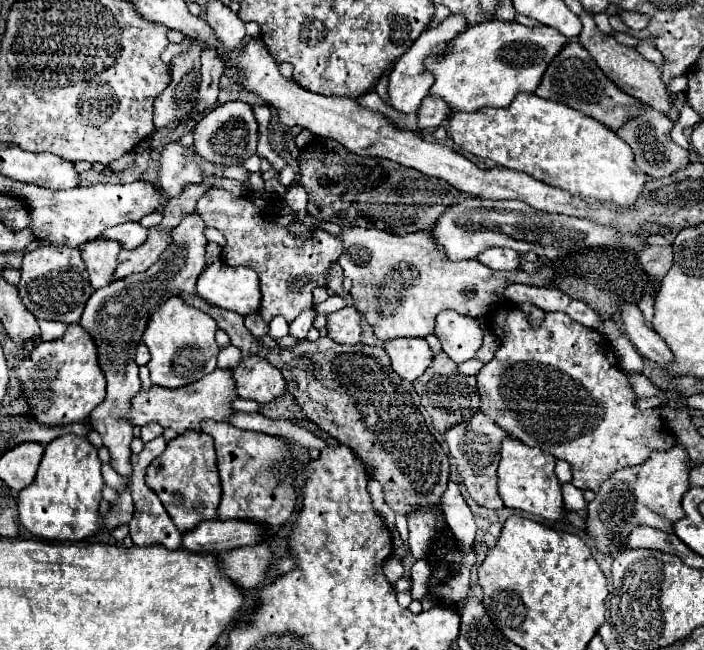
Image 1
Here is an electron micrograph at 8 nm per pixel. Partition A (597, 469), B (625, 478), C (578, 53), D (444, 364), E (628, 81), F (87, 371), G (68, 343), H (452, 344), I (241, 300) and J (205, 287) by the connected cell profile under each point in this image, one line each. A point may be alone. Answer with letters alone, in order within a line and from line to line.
A
B
C
D
E
F G
H
I J

